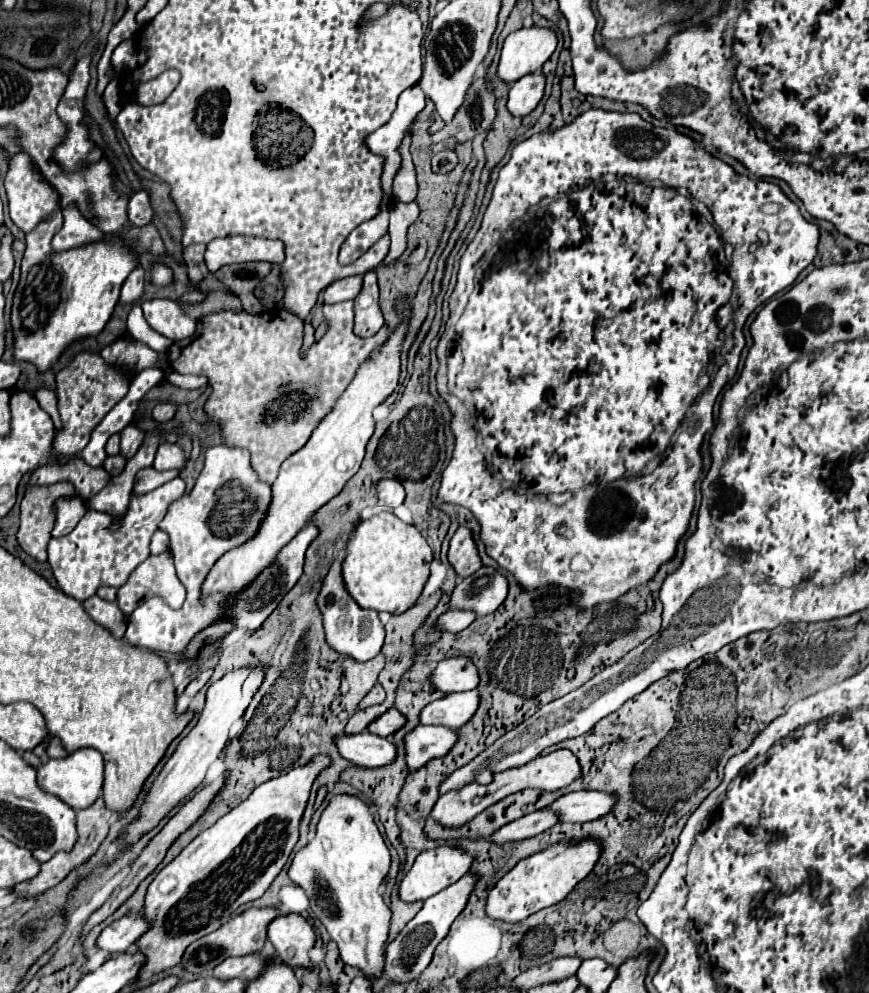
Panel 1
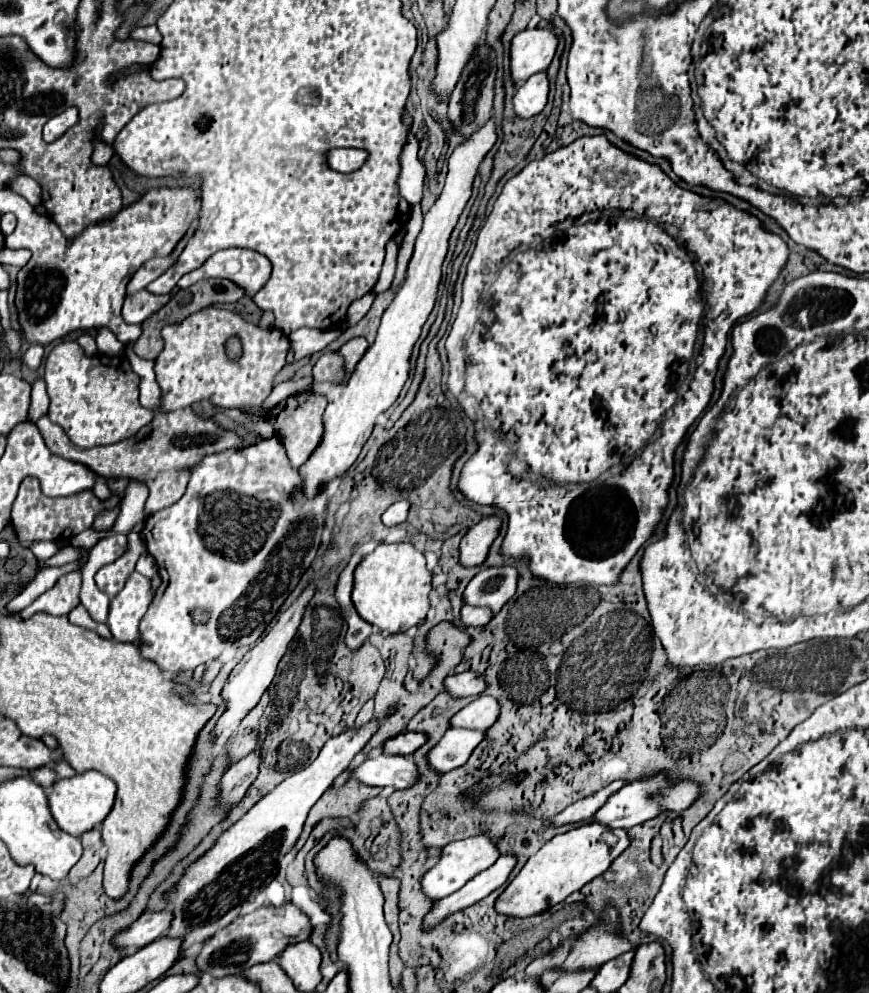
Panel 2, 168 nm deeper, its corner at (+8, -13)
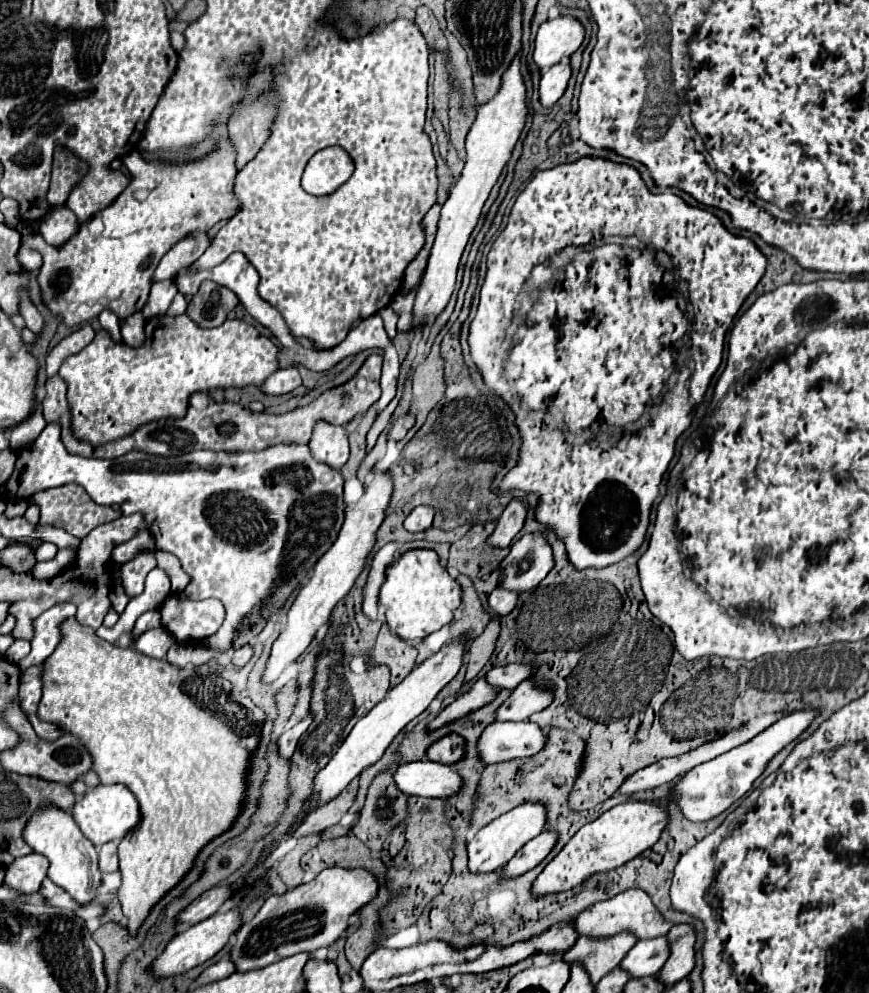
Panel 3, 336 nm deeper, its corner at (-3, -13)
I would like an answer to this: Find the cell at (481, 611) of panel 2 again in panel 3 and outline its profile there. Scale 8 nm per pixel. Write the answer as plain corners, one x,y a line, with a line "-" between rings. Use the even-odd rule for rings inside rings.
495,589
495,591
489,595
487,603
489,603
489,609
491,609
495,615
503,617
503,615
511,613
511,609
515,607
515,603
517,603
517,593
511,593
511,591
505,591
505,589

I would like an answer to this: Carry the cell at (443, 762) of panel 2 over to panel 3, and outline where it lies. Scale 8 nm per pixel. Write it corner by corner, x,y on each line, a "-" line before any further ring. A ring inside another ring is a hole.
489,723
479,741
479,759
483,763
499,763
517,757
531,757
545,745
545,733
537,723

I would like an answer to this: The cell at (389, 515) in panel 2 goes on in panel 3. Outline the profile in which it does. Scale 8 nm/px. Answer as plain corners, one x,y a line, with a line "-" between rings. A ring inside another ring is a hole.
421,505
421,507
415,507
415,509
407,515
407,519
405,519
405,529
417,533
417,531
429,529
431,523
433,523
433,509
427,507
427,505

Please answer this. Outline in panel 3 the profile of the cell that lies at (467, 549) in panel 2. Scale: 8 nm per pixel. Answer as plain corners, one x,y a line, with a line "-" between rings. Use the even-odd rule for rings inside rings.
513,499
513,501
507,505
507,509
503,511
503,515
497,519
497,527
495,527
495,531
491,533
491,537
487,539
487,543
489,543
491,547
499,547
499,549
509,547
511,541
513,541
513,537
521,531
523,521
525,521
525,515
527,515
525,503

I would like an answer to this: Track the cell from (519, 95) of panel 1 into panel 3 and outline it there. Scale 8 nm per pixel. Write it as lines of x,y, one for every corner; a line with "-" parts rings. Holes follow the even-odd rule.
569,59
549,67
547,71
543,71
541,75
541,83
539,83
539,103
547,109
553,107
557,103
557,99
563,95
567,81
571,77
571,67
569,67

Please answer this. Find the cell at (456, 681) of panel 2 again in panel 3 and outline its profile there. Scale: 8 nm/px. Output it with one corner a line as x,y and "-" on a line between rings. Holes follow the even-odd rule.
513,663
513,665
505,665
505,667
493,667
485,675
485,681
495,689
515,689
527,677
531,677
529,665

